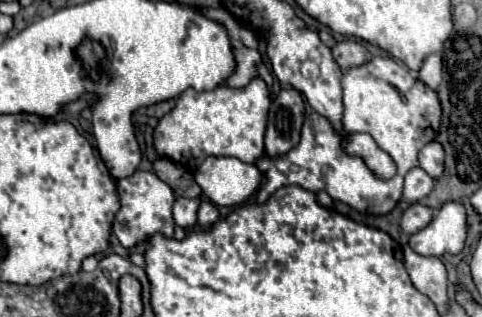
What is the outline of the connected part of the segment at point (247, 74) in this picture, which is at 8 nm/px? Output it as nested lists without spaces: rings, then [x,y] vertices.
[[[233,40],[231,42],[231,48],[235,52],[235,72],[225,80],[229,86],[233,88],[243,88],[249,84],[251,78],[257,76],[257,70],[255,70],[255,64],[261,62],[261,54],[257,50],[251,50],[251,48],[245,48],[241,42]]]

